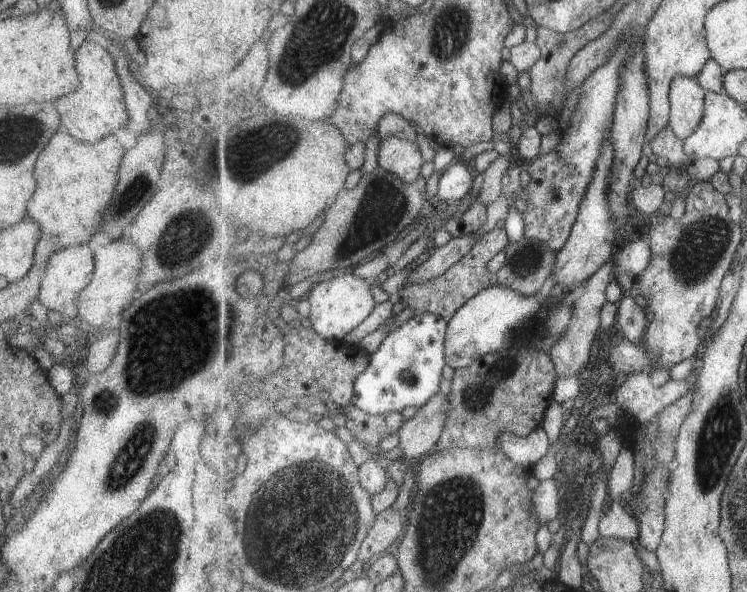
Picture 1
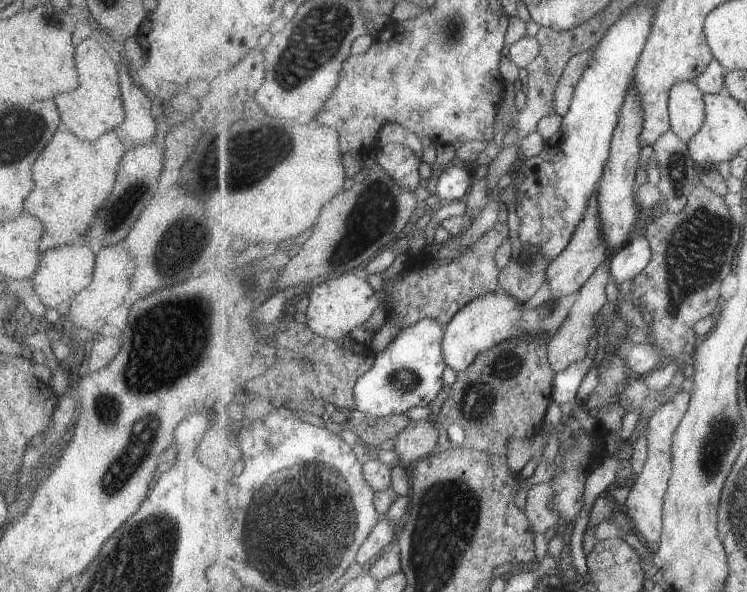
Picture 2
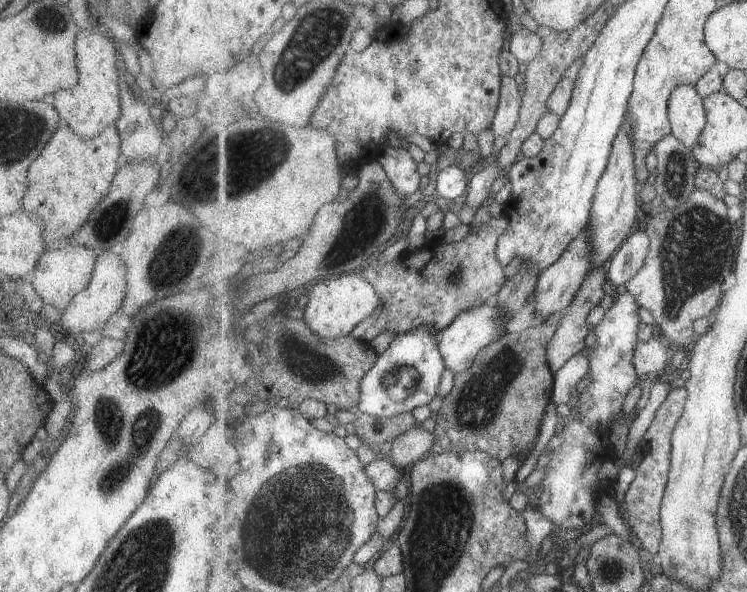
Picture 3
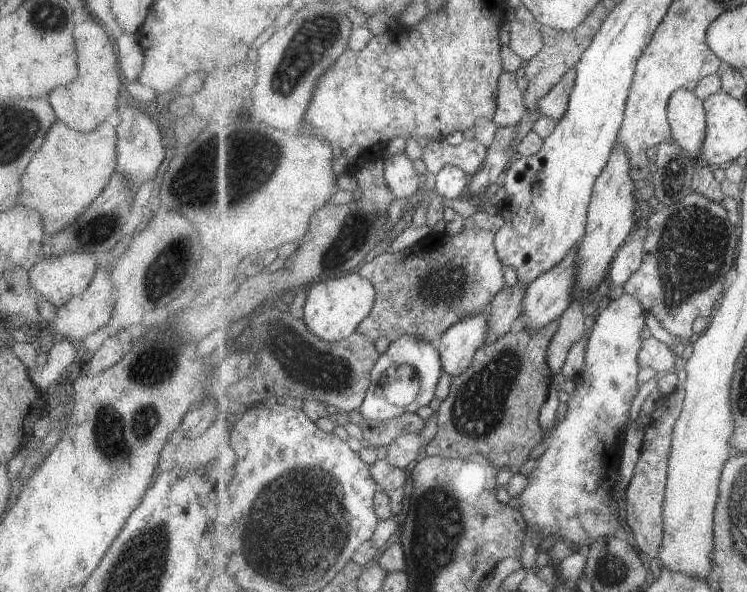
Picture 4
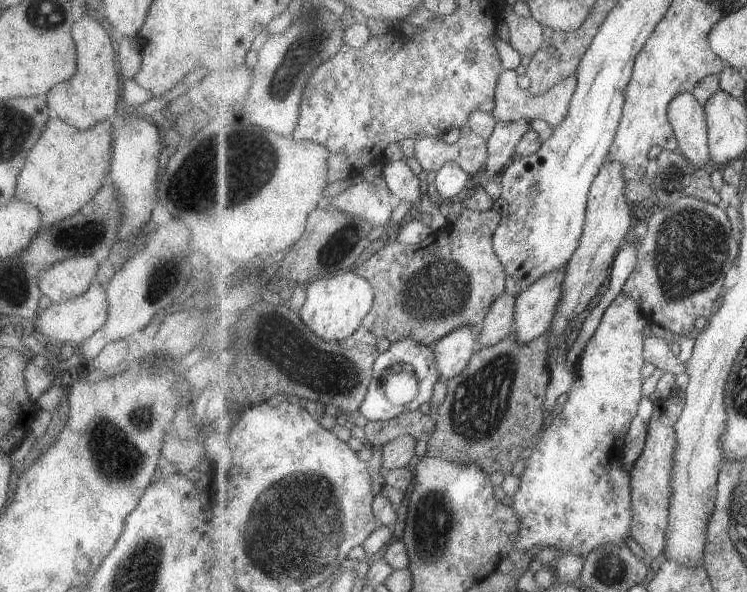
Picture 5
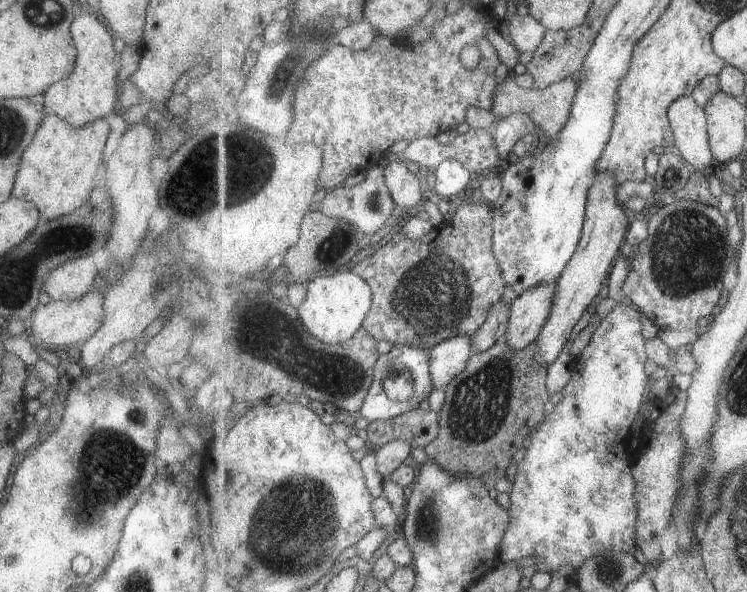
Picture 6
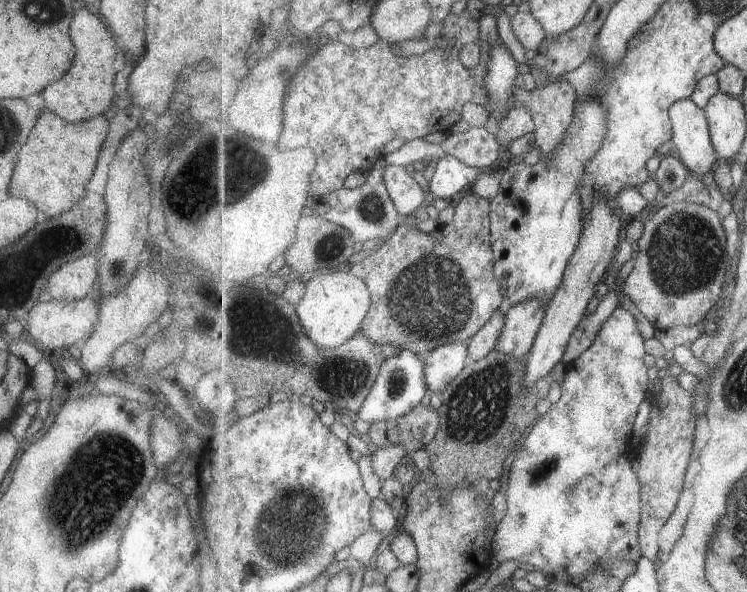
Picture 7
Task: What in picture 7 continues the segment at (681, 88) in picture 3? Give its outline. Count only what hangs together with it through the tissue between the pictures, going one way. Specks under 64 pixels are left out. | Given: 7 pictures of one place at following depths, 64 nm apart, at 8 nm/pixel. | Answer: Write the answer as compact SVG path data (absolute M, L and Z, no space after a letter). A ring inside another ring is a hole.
M692 97L675 102L670 109L674 152L691 172L709 178L720 156L712 143L708 114Z

